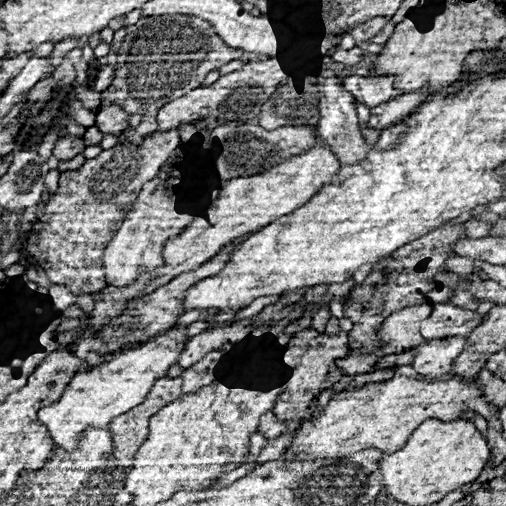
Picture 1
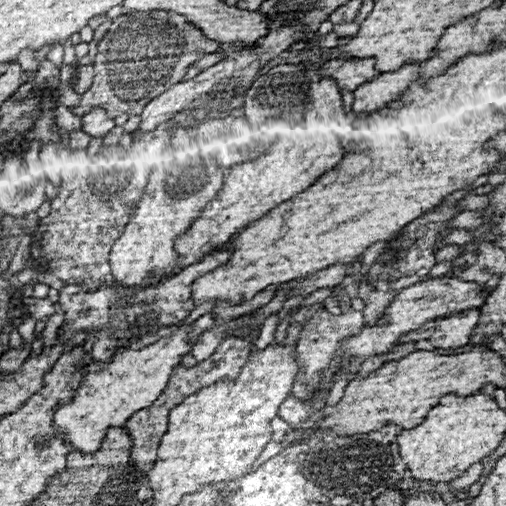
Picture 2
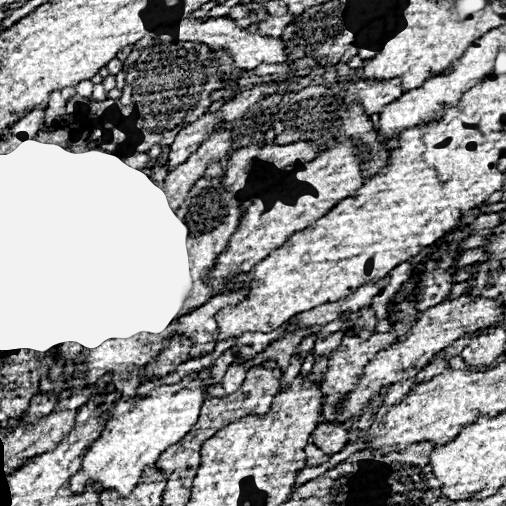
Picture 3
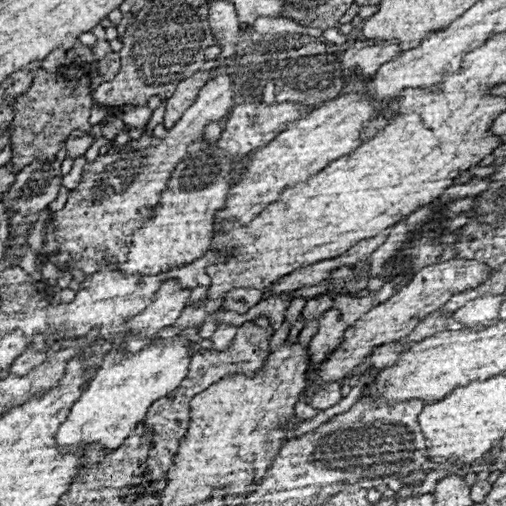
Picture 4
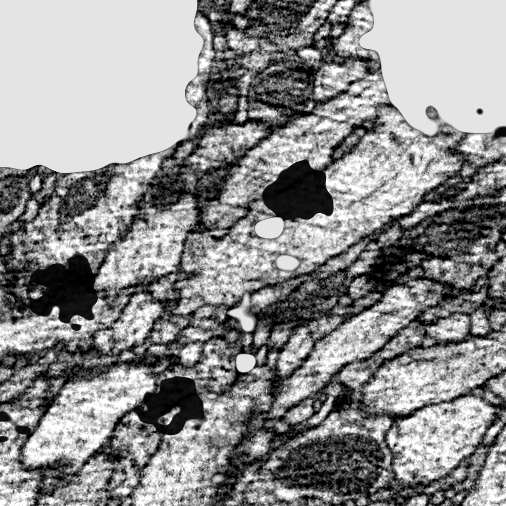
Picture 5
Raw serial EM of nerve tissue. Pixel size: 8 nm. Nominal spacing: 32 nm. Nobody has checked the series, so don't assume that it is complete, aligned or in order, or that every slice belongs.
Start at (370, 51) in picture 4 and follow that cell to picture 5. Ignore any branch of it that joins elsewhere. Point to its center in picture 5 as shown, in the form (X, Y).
(332, 79)

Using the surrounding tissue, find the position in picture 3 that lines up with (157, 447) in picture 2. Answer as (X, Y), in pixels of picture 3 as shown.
(192, 480)

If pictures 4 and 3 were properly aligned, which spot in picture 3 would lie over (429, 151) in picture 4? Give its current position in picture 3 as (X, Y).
(432, 190)

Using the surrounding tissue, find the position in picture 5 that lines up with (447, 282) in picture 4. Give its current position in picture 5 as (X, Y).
(417, 299)

